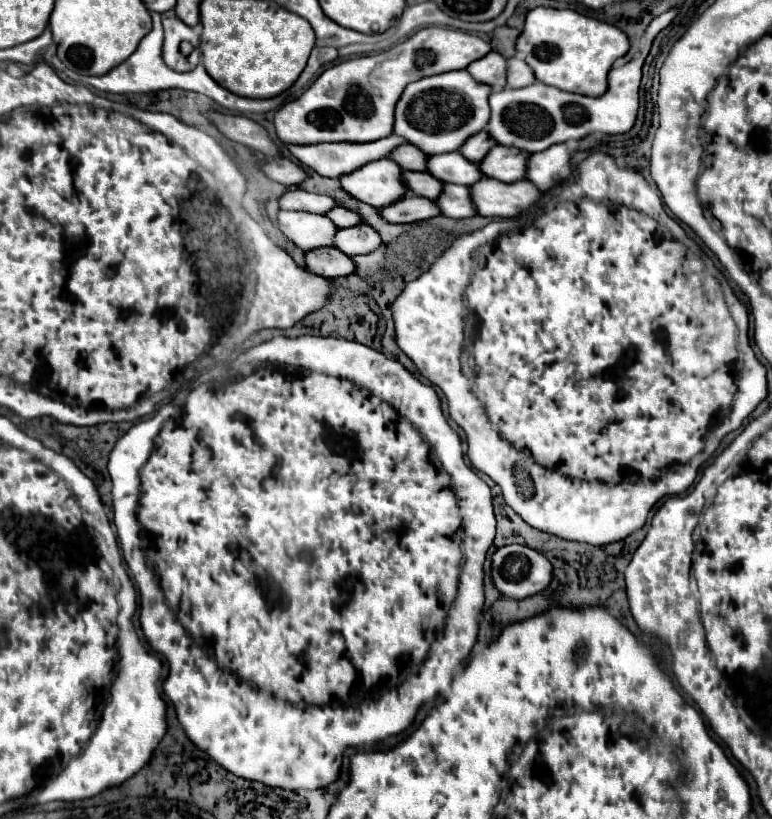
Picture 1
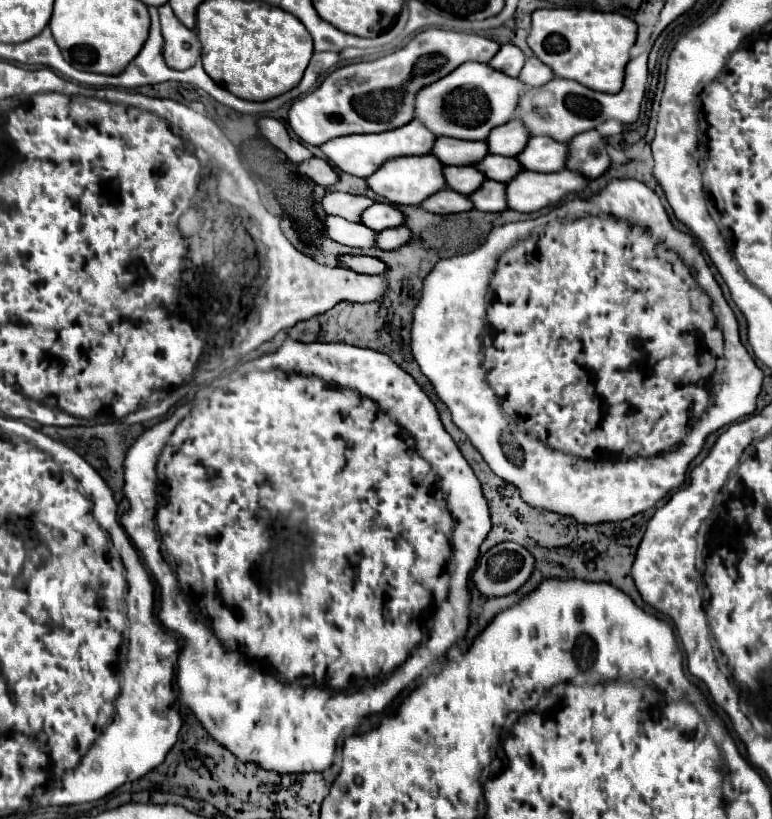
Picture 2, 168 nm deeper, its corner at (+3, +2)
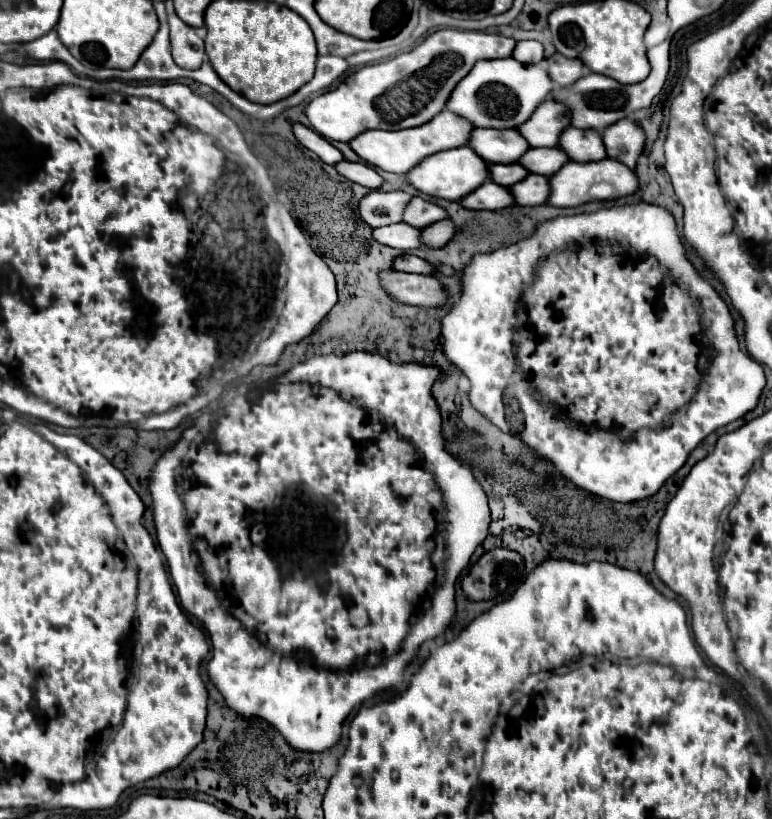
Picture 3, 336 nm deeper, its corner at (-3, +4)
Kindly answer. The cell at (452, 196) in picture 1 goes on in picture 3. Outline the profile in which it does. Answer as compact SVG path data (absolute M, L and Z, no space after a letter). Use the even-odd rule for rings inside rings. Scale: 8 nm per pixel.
M530 174L526 180L518 182L510 190L512 190L512 194L516 194L516 202L520 206L544 204L550 196L550 178L540 176L540 174Z

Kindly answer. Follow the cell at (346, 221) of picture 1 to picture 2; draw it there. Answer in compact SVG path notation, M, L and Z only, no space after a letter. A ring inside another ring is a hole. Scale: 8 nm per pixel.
M372 204L370 208L366 208L366 212L362 212L362 220L364 226L374 228L374 230L384 230L384 228L396 228L404 222L402 214L390 206L390 204Z

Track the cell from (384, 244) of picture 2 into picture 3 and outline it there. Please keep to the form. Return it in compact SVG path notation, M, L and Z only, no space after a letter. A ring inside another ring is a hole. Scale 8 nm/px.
M440 220L428 228L422 228L422 242L426 248L440 248L454 238L456 226L452 220Z

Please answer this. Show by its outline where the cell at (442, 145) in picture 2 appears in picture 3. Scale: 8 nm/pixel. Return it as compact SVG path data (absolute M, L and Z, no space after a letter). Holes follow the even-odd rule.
M476 128L470 136L470 148L490 164L518 162L520 156L524 156L524 152L530 150L528 142L520 138L518 128L512 130Z

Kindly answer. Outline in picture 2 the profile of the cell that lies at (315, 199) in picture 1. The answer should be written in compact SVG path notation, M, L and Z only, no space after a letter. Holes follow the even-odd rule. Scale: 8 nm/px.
M326 192L324 198L320 200L322 208L326 214L334 214L340 218L346 218L350 222L360 220L360 212L374 204L374 200L364 198L364 196L352 196L344 192Z

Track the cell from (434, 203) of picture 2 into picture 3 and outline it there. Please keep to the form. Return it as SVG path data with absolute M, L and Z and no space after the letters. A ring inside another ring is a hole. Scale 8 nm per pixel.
M486 180L484 186L474 190L466 198L462 198L460 202L472 210L500 210L500 208L508 208L508 206L516 204L510 188L508 186L504 188L492 180Z

